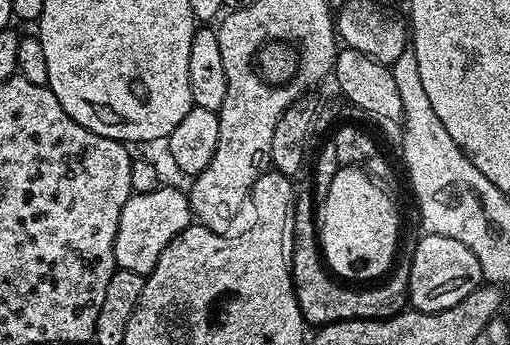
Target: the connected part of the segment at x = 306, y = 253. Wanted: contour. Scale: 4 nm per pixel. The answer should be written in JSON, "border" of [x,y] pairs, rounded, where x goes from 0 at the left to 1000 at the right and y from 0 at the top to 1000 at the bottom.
{"border":[[[588,530],[578,562],[578,699],[571,751],[571,812],[578,820],[586,896],[604,942],[659,939],[663,928],[759,928],[800,890],[804,751],[784,751],[749,817],[735,817],[725,829],[675,829],[637,774],[620,638],[622,591],[620,583],[618,591],[610,583],[610,545]]]}

